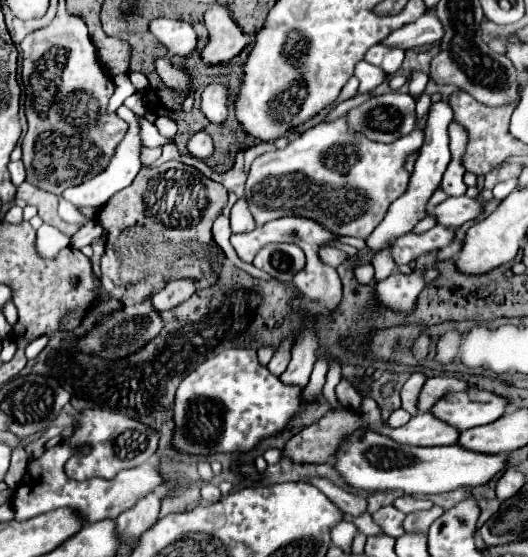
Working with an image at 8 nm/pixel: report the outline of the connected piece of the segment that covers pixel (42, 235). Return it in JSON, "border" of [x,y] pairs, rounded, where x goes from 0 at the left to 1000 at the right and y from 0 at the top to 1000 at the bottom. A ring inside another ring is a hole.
{"border":[[[76,406],[68,413],[68,452],[80,463],[102,463],[125,442],[133,442],[133,424],[117,420],[110,409]]]}

